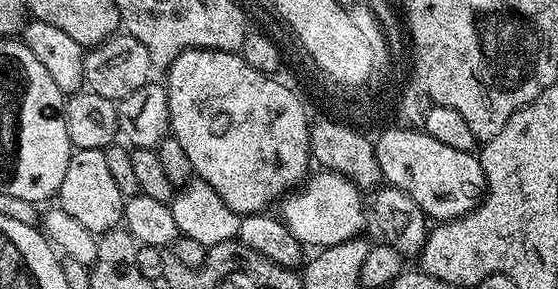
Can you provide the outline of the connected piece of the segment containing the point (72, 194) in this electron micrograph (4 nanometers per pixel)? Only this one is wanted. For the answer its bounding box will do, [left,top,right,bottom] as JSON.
[57,150,123,236]

